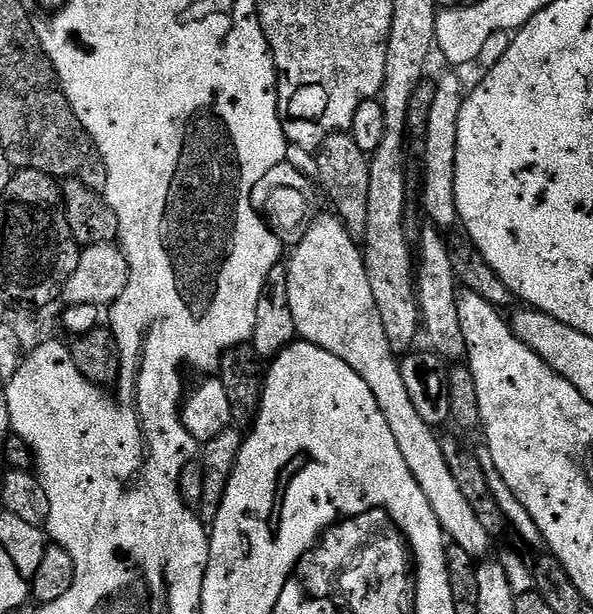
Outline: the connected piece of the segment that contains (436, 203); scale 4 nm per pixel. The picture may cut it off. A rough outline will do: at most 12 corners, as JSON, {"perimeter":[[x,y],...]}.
{"perimeter":[[438,83],[426,119],[426,215],[459,222],[456,137],[467,92]]}

